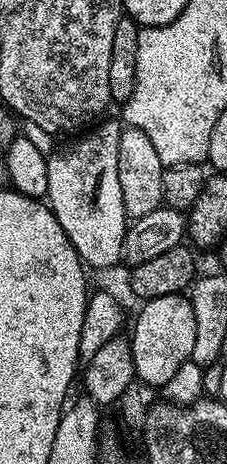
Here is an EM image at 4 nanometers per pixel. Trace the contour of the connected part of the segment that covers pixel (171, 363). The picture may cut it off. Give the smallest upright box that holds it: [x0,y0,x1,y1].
[131,294,197,389]

